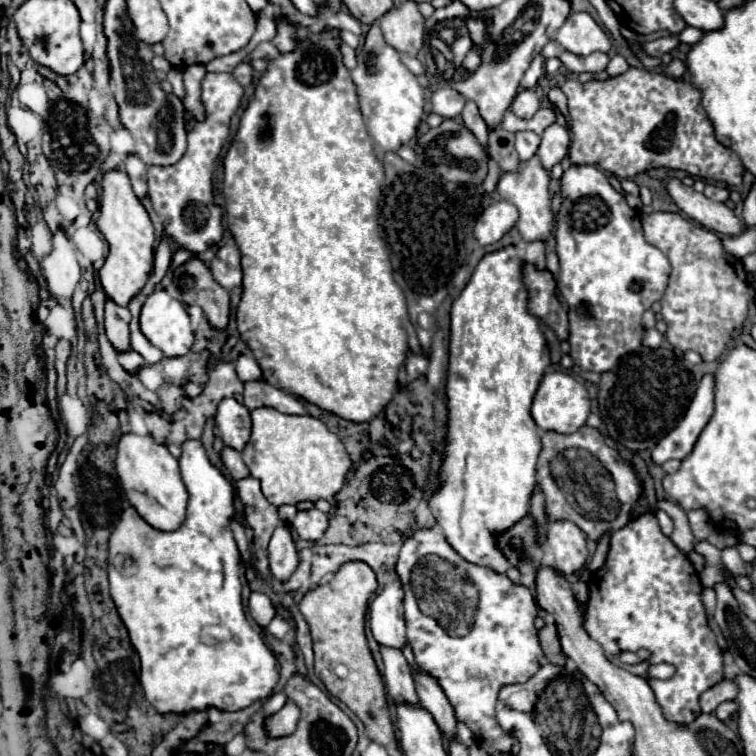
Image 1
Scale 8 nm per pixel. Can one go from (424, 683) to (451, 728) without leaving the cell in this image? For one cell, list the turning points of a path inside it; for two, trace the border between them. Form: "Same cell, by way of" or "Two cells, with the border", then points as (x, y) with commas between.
Same cell, by way of (432, 691), (444, 721)

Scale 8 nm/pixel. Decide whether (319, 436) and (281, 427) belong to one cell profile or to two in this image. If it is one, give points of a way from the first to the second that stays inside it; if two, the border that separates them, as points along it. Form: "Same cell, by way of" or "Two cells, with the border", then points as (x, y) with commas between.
Same cell, by way of (296, 442)

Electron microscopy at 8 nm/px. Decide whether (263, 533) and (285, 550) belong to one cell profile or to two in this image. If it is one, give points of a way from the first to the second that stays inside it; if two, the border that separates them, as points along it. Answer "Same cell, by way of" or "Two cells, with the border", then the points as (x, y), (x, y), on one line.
Two cells, with the border (270, 571), (268, 559), (268, 543), (271, 539), (271, 536), (273, 535), (273, 532), (275, 531), (275, 528), (281, 525)

